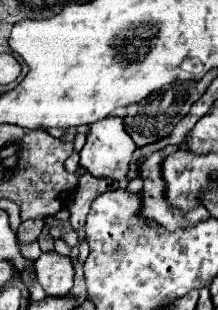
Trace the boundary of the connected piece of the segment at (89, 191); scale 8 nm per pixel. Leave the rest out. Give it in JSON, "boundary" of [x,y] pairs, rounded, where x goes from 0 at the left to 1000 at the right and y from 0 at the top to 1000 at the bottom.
{"boundary":[[[385,561],[358,587],[358,606],[330,626],[330,645],[312,652],[312,677],[321,677],[321,716],[339,729],[339,742],[358,742],[367,729],[385,729],[394,703],[417,671],[422,648],[459,626],[491,616],[532,613],[541,587],[505,574],[440,574],[422,561]]]}

